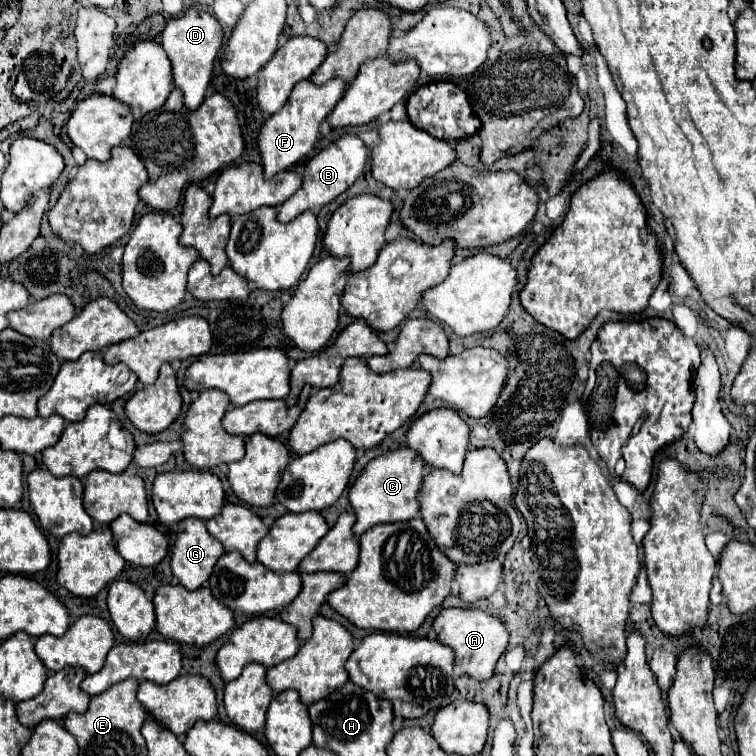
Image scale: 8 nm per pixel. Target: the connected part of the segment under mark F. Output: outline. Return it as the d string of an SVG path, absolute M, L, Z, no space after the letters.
M340 78L328 80L322 86L316 86L310 80L302 80L294 86L286 106L272 114L260 134L258 134L258 146L260 146L260 154L262 154L262 164L264 164L264 176L272 178L282 170L290 170L296 162L304 160L312 148L316 146L318 138L320 138L320 124L324 122L324 118L328 118L328 114L332 112L332 108L338 104L338 100L344 96L346 90L346 82Z

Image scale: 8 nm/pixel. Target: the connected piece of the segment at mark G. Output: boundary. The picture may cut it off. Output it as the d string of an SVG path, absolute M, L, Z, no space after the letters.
M186 518L178 524L172 552L172 572L188 590L200 588L212 574L224 548L206 530L204 520Z

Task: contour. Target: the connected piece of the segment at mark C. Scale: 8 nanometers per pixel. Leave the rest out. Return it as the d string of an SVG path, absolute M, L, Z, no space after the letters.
M396 448L392 452L380 454L374 460L368 462L368 466L362 470L362 474L356 478L354 486L350 488L350 504L356 512L356 524L354 534L360 536L368 528L376 524L388 524L388 522L404 522L410 518L416 518L420 514L418 504L418 492L422 486L426 474L424 460L414 450Z

